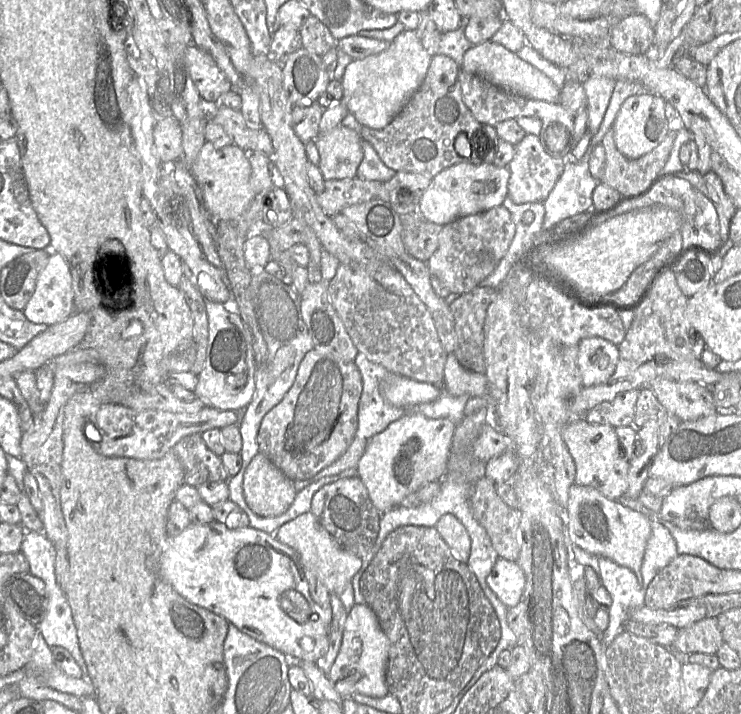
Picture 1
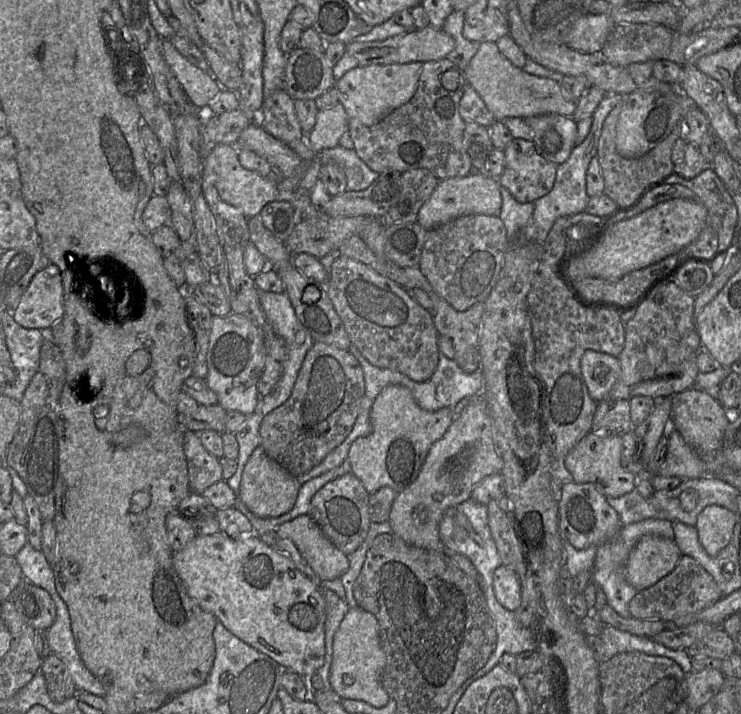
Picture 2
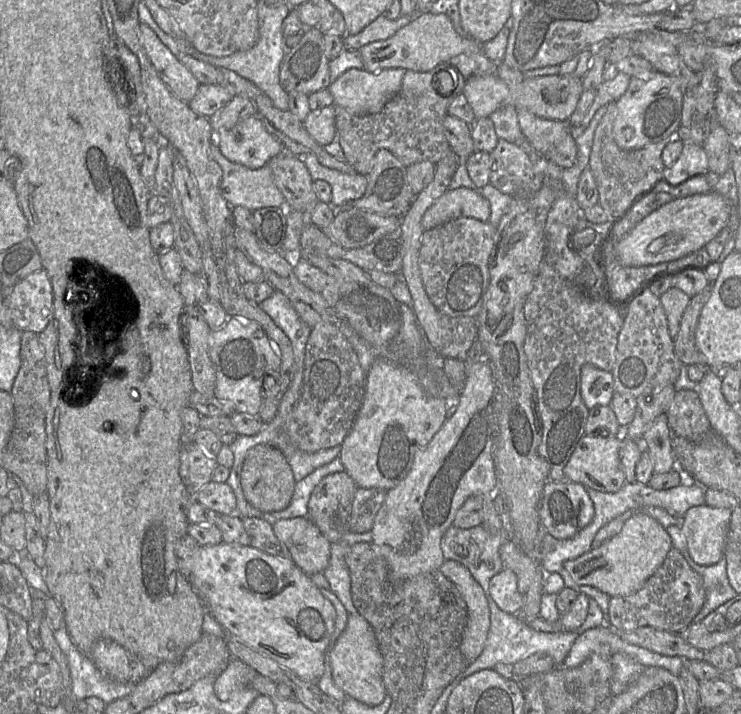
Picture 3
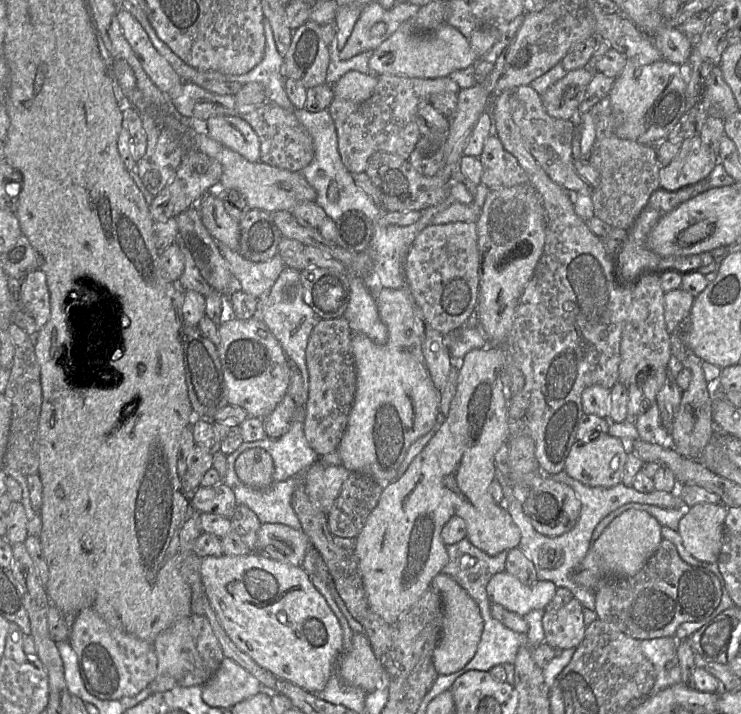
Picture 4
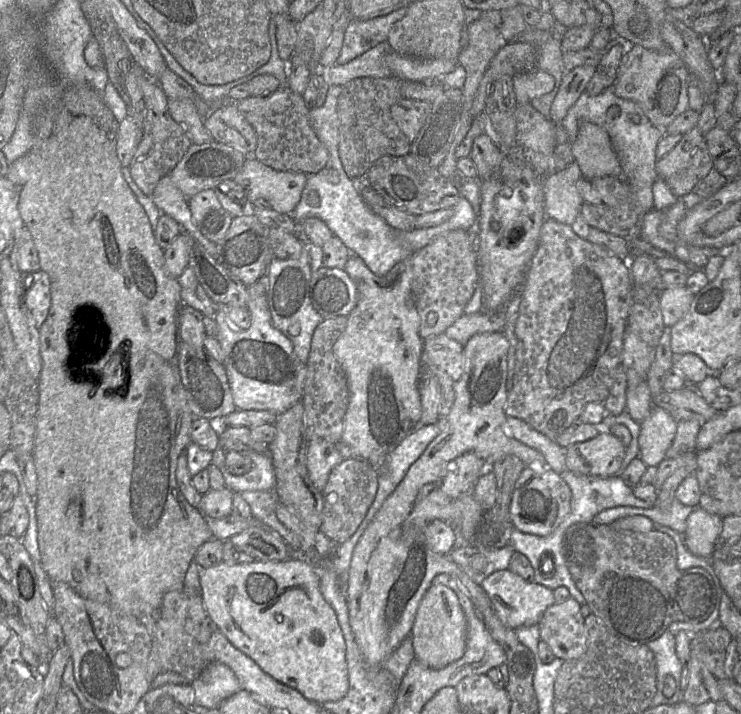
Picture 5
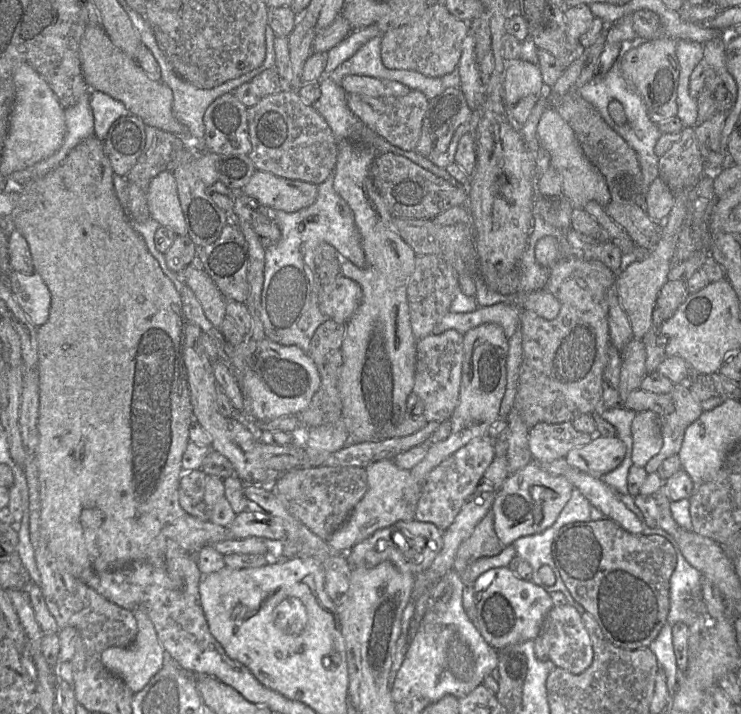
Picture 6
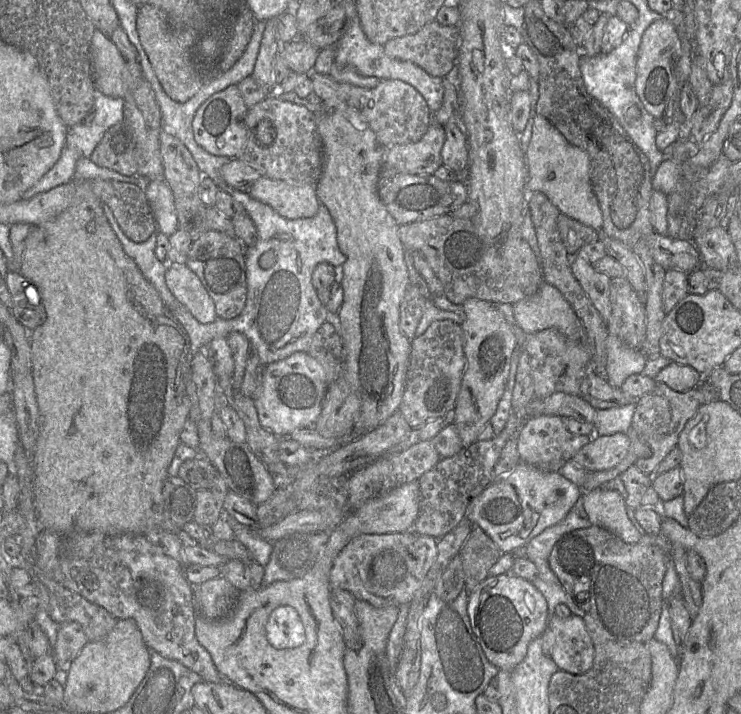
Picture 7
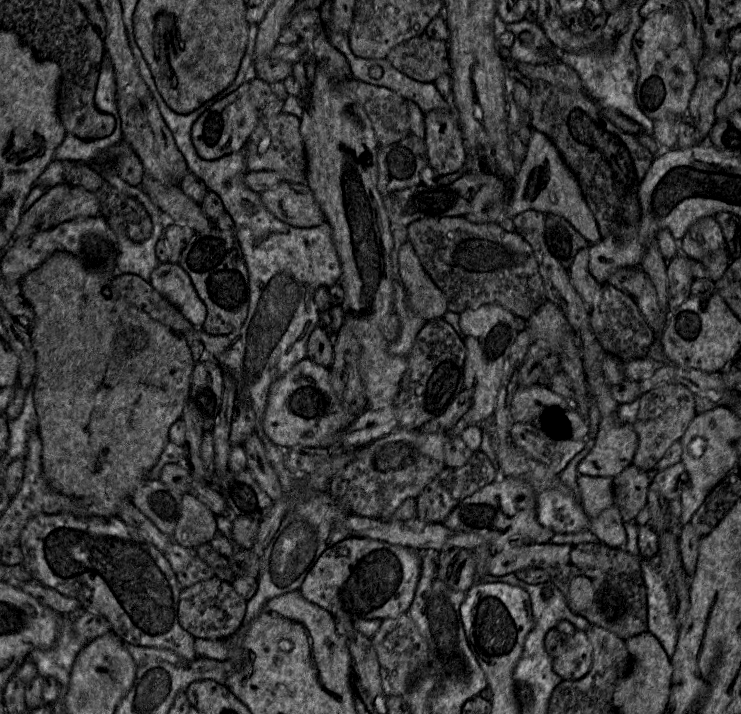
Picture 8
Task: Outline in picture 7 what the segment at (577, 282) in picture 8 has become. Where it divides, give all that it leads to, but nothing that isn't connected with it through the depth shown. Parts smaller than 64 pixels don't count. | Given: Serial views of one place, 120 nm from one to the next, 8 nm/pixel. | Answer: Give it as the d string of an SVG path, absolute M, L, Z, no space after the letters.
M576 253L572 257L570 268L573 276L606 323L611 315L609 297L611 279L607 275L598 272L580 253Z

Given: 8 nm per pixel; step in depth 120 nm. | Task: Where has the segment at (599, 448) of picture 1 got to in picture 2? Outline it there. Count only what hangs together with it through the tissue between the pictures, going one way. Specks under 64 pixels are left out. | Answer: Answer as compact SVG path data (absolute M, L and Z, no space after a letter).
M589 432L568 453L565 465L576 483L592 483L606 497L621 497L636 488L637 477L621 465L622 439L617 434Z

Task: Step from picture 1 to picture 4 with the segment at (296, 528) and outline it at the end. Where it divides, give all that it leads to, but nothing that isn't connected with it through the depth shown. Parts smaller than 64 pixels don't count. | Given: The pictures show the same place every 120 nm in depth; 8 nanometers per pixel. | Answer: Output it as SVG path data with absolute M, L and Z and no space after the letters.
M278 523L262 524L257 533L257 551L253 553L263 554L270 559L288 563L291 565L301 566L307 551L313 548L307 535L301 529L294 529L289 526Z

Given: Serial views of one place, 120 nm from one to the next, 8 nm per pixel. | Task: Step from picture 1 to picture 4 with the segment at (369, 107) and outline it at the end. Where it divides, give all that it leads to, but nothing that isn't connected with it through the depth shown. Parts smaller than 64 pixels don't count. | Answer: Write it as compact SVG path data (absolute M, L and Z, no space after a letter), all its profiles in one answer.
M351 70L331 86L333 87L334 96L359 103L367 100L372 95L376 84L376 75Z

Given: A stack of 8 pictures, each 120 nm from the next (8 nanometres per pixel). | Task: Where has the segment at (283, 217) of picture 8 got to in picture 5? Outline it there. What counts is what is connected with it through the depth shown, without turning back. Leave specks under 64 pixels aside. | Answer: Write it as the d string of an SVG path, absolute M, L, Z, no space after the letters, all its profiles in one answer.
M247 156L241 171L230 182L245 191L248 206L267 207L280 213L291 214L301 199L306 181L307 175L304 173L277 171L253 156Z

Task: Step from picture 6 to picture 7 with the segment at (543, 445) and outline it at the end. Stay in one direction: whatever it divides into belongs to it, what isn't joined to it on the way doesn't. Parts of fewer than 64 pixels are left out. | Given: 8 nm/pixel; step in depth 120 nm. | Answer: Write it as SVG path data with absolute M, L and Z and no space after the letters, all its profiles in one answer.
M539 416L528 419L519 430L517 451L521 462L543 471L559 472L563 465L590 440L590 436L572 434L562 417Z

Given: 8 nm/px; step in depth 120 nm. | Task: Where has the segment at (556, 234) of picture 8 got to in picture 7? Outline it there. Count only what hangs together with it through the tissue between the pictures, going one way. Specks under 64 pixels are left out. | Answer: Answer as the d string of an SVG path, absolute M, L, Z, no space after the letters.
M564 214L558 216L557 227L570 257L573 257L582 246L600 239L599 231Z

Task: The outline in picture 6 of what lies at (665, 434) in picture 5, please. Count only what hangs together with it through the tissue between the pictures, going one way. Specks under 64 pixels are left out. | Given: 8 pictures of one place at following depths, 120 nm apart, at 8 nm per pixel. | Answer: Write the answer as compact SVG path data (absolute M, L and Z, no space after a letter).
M650 410L637 413L631 424L631 434L632 463L644 467L663 446L659 415Z

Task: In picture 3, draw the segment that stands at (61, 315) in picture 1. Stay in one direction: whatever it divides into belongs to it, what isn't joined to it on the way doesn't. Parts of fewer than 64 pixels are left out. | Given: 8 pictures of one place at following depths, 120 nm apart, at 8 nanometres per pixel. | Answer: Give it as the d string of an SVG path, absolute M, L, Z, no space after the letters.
M40 270L7 291L7 304L14 327L40 334L53 318L54 297L46 270Z

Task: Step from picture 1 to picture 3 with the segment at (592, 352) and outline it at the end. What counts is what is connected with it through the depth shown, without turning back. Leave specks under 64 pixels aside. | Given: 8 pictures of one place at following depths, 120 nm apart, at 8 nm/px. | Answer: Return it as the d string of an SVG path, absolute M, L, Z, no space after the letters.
M585 364L581 369L581 395L591 410L597 406L610 405L613 399L614 378L612 372Z

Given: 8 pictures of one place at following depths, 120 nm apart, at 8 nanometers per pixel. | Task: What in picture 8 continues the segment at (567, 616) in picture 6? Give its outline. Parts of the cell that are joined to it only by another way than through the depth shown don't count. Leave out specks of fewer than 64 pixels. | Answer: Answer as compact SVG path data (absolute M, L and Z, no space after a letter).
M576 629L562 653L553 658L553 670L563 680L578 680L589 672L592 661L592 646L586 632Z

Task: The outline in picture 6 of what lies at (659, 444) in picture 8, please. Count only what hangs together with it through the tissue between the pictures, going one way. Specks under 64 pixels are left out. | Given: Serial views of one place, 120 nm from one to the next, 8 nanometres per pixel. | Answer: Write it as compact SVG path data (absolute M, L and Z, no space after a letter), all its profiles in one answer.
M687 383L675 384L669 395L671 396L670 404L666 406L664 414L658 414L663 446L659 453L644 466L648 474L657 472L665 459L678 455L686 429L704 411Z

